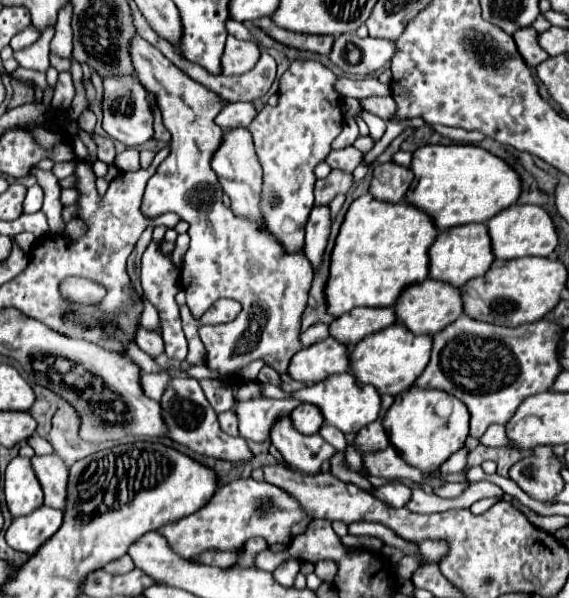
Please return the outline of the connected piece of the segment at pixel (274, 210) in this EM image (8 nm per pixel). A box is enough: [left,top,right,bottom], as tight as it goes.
[249,61,343,251]

